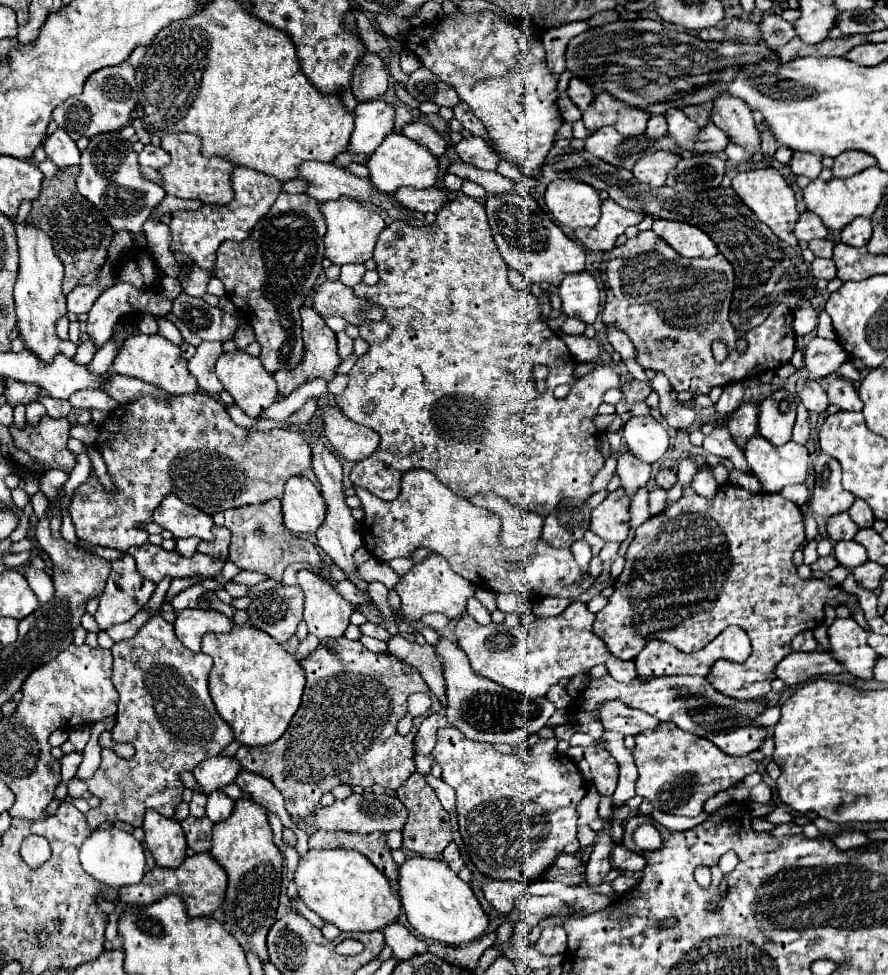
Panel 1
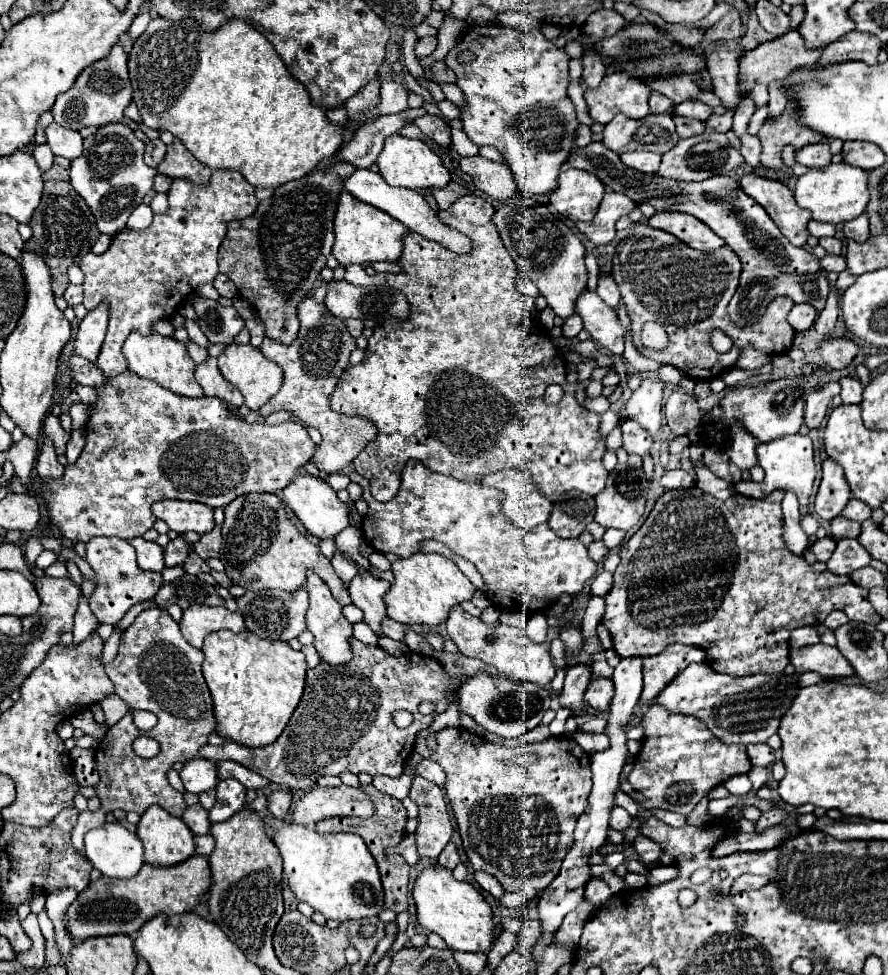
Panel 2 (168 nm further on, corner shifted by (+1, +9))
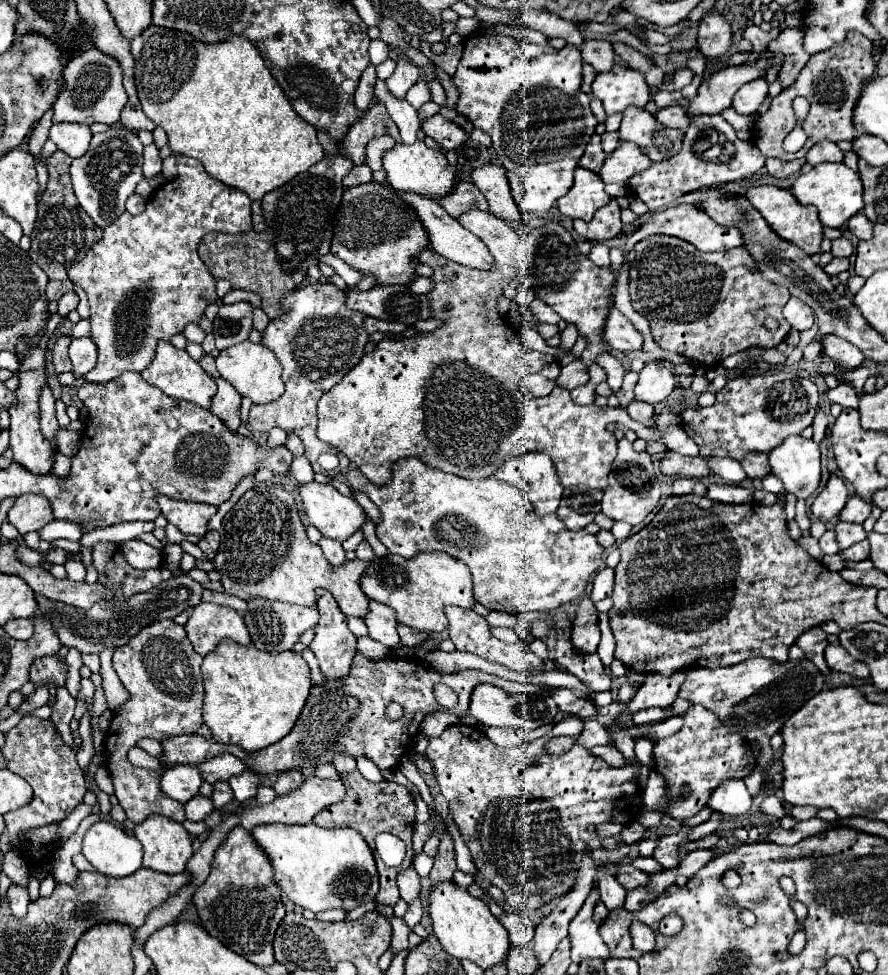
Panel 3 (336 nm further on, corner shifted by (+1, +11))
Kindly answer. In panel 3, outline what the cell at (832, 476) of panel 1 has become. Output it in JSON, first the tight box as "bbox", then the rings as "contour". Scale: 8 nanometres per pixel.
{"bbox":[812,474,848,522],"contour":[[[832,474],[824,490],[816,496],[812,504],[812,514],[814,518],[828,522],[836,514],[840,514],[840,510],[846,506],[846,500],[848,500],[848,490],[844,486],[844,480]]]}

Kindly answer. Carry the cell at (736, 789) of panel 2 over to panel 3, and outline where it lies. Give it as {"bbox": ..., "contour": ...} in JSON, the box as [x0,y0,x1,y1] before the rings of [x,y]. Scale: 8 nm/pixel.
{"bbox":[708,780,752,816],"contour":[[[724,780],[720,788],[712,794],[708,808],[724,816],[744,816],[752,806],[752,796],[744,780]]]}

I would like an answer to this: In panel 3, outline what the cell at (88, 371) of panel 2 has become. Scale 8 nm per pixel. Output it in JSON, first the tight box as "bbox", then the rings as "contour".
{"bbox":[52,336,72,372],"contour":[[[60,336],[54,344],[54,350],[52,350],[52,362],[54,362],[54,368],[56,372],[70,372],[72,370],[72,364],[68,360],[68,344],[70,344],[70,336]]]}

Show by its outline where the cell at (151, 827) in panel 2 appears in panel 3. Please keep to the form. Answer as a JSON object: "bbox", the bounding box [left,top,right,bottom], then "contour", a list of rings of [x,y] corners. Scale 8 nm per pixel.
{"bbox":[134,816,194,874],"contour":[[[150,816],[134,828],[134,836],[144,846],[144,868],[162,874],[184,872],[194,854],[192,838],[184,826],[164,816]]]}

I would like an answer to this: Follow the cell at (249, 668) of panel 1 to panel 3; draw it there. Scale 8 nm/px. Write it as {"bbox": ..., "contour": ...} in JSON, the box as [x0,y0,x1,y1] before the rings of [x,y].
{"bbox":[204,640,312,752],"contour":[[[224,640],[216,652],[204,656],[204,722],[216,742],[236,744],[258,752],[282,740],[296,724],[312,690],[310,668],[296,652],[260,652],[254,644],[242,646]]]}

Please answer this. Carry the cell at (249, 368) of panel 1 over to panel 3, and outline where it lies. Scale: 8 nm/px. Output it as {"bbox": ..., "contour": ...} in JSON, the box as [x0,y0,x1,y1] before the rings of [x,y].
{"bbox":[216,340,284,404],"contour":[[[246,340],[236,346],[230,346],[220,352],[220,356],[216,358],[216,366],[220,376],[228,380],[240,392],[240,396],[248,396],[254,404],[274,402],[284,392],[284,382],[280,380],[280,362],[276,360],[274,352],[264,344],[254,344]]]}

